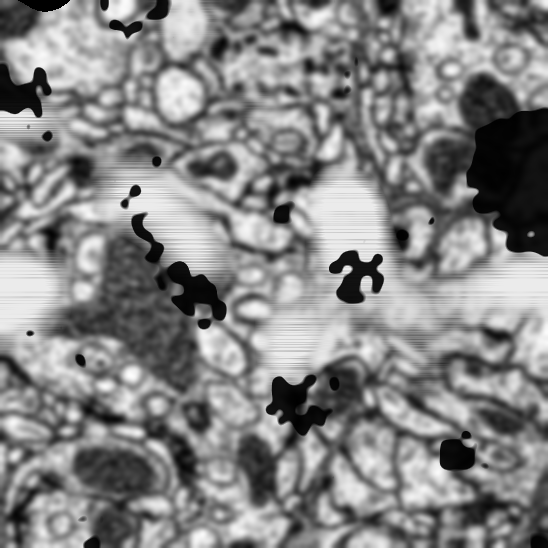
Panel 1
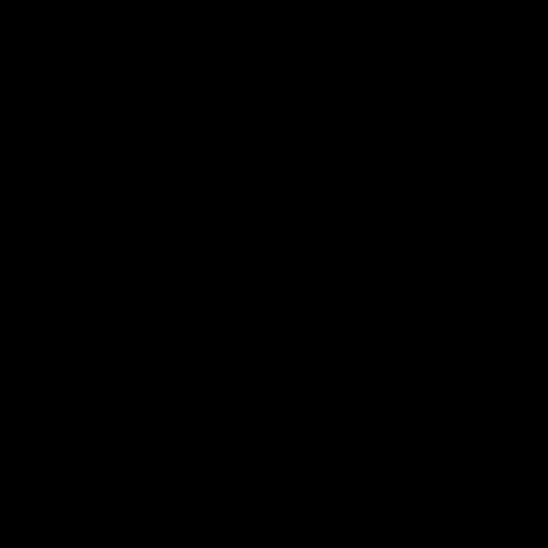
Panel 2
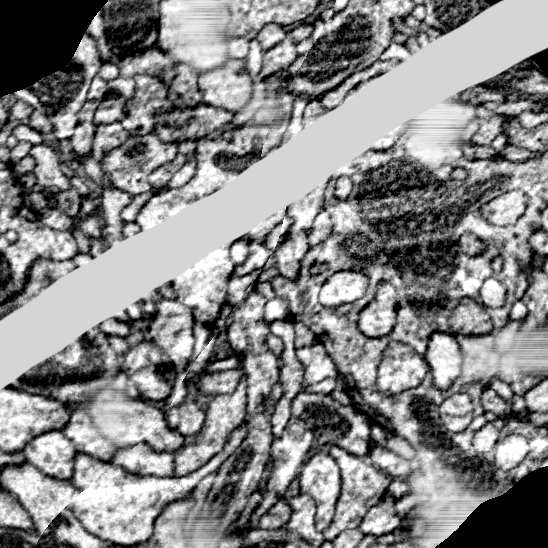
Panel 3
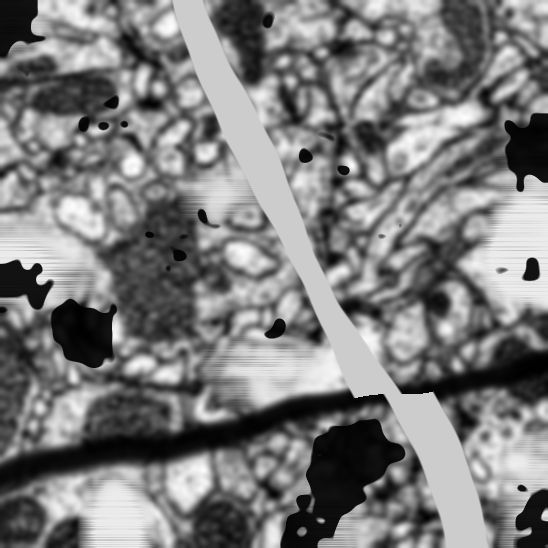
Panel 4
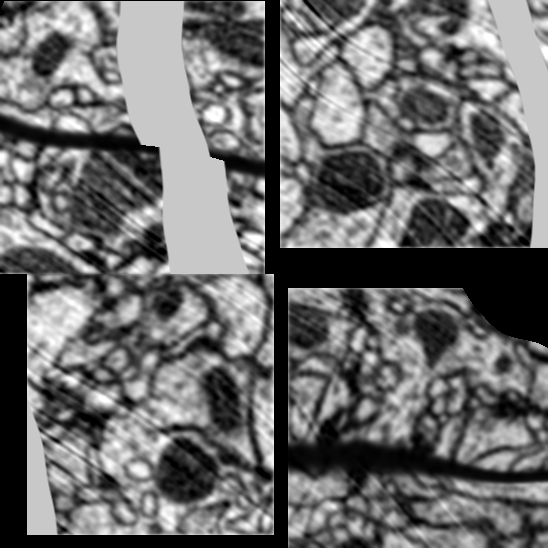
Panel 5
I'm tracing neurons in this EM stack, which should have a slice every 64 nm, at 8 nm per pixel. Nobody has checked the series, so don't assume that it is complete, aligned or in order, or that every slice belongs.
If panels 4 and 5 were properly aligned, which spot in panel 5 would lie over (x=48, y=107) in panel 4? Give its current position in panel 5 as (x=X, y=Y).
(x=207, y=44)

